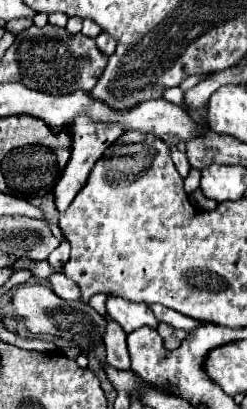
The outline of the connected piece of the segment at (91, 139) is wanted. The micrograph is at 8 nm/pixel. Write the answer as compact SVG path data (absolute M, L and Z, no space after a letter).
M87 115L77 117L77 121L71 125L71 133L73 133L73 153L71 153L71 161L67 163L67 169L63 171L63 177L59 179L59 183L53 189L55 195L55 207L59 213L63 213L71 201L75 199L75 195L79 193L79 189L83 187L83 183L87 181L93 165L103 157L105 149L109 145L113 145L127 129L123 125L117 123L93 123L91 119L87 119Z

